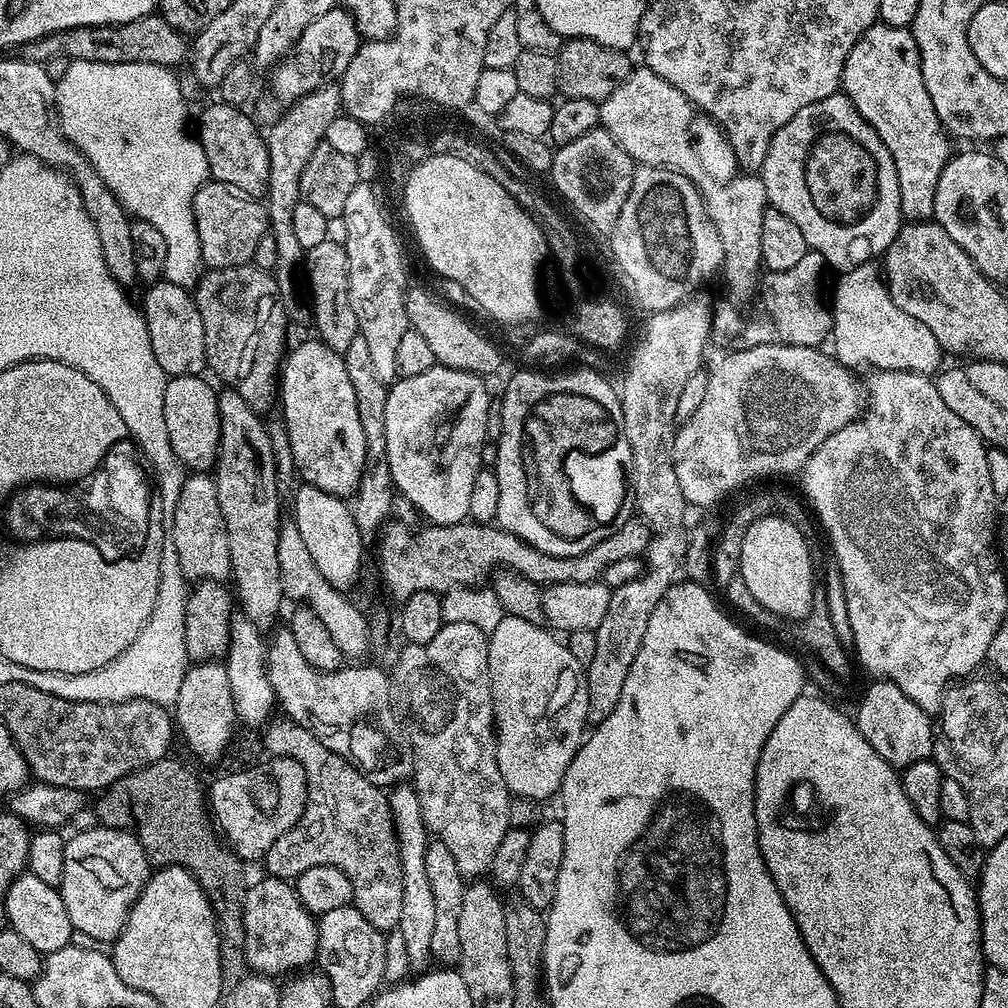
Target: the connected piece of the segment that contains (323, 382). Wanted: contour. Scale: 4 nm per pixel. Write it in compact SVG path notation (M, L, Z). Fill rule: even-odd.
M304 340L289 351L282 361L278 377L278 404L284 407L282 423L288 432L290 450L294 454L296 471L305 484L318 486L326 494L348 498L355 493L362 478L366 462L366 434L362 434L362 422L358 422L358 402L354 398L354 386L350 386L350 374L341 353L330 350L323 340Z

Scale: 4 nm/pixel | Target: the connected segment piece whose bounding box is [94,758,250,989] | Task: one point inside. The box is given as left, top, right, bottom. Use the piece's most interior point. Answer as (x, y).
(163, 805)

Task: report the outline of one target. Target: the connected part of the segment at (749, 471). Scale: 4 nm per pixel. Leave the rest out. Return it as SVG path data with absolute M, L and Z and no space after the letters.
M775 342L749 344L740 346L737 352L718 361L716 369L707 373L706 398L682 426L686 439L704 444L703 454L718 444L721 462L719 488L724 494L759 476L799 473L814 450L818 450L830 434L842 430L842 426L854 422L861 415L866 404L866 392L861 381L860 384L856 381L857 373L847 364L841 364L835 355L825 352L820 348Z

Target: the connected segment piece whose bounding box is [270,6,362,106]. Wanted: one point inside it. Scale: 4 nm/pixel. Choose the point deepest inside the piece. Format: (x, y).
(326, 47)

